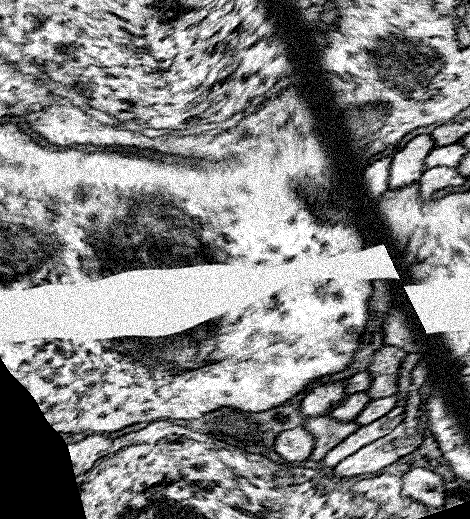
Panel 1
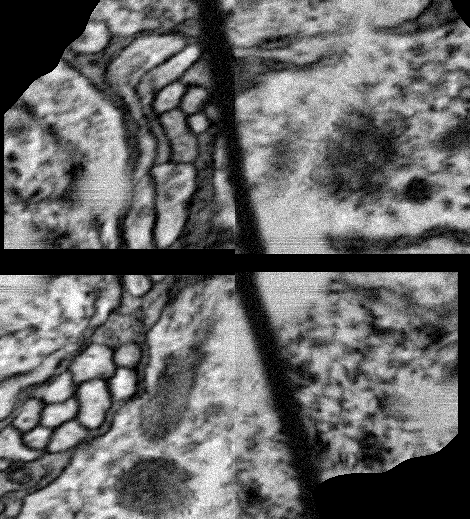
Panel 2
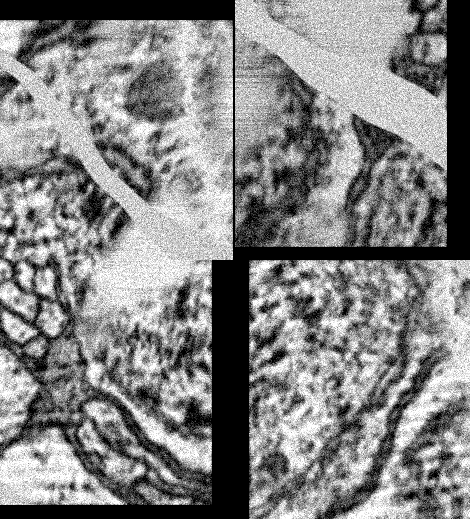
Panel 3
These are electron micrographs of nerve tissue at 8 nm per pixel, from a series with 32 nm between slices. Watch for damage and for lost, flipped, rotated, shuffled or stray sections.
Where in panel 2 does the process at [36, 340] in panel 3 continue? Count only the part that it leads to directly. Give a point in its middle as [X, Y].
[128, 355]

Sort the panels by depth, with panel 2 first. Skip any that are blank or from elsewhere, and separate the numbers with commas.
2, 1, 3

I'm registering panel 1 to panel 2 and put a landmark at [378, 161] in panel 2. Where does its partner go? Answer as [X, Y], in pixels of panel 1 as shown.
[120, 232]

